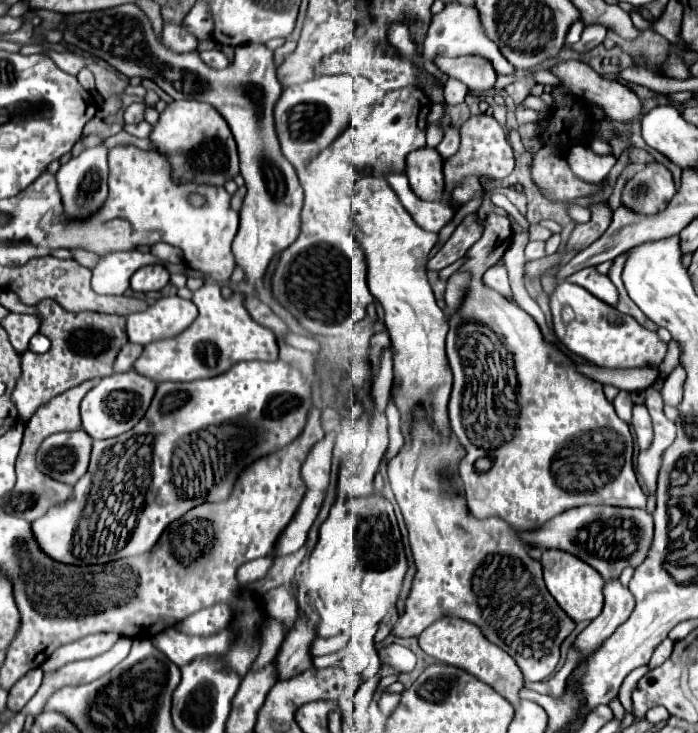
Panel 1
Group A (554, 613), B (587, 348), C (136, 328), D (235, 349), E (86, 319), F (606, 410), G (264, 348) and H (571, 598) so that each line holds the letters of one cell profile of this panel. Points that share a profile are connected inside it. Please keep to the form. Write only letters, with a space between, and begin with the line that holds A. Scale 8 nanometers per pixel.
A
B
C
D G
E
F
H

